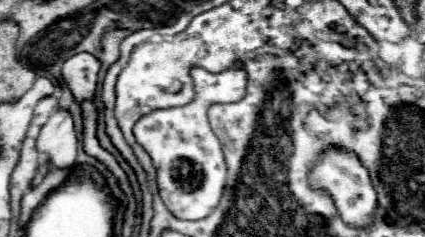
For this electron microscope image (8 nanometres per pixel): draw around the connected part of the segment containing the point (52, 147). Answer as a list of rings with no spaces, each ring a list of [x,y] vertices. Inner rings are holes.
[[[54,108],[46,126],[38,136],[38,150],[50,156],[52,166],[70,168],[76,162],[78,138],[74,130],[74,118],[64,108]]]

